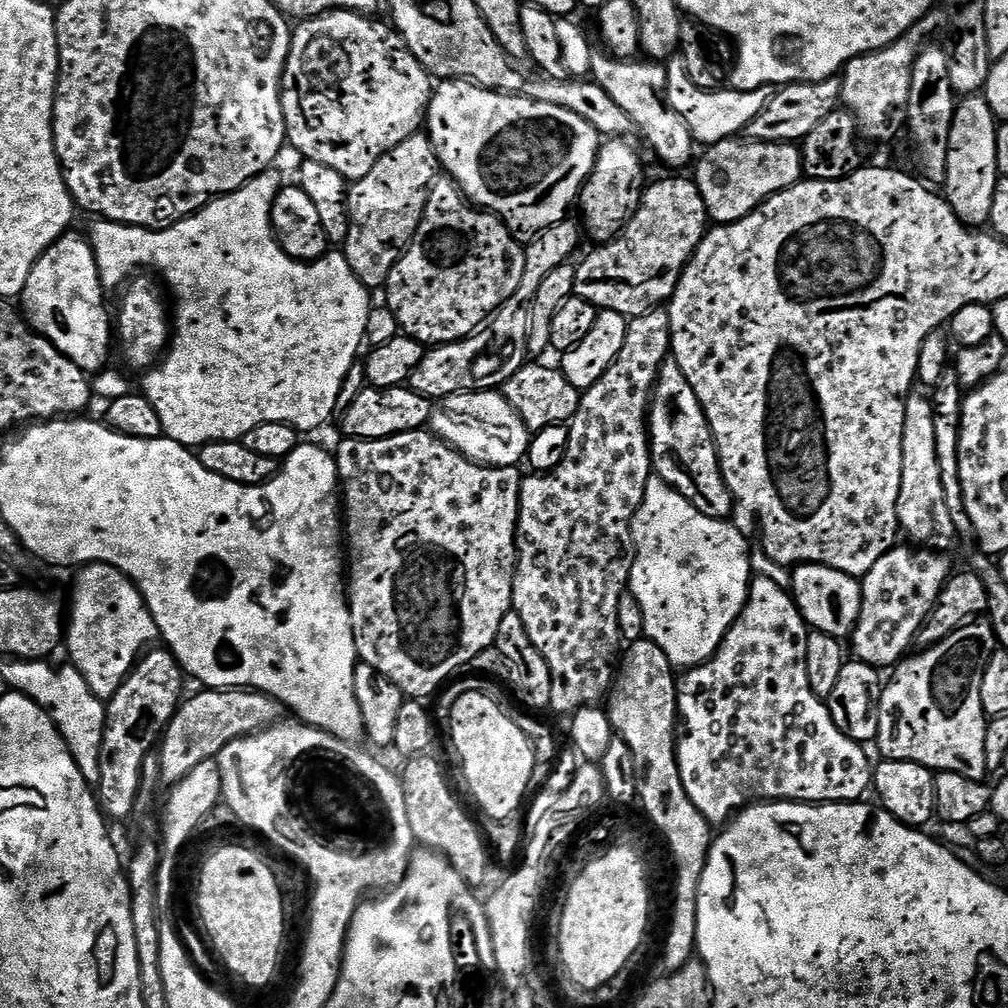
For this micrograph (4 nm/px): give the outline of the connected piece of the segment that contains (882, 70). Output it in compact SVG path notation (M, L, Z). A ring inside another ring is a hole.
M940 10L927 12L906 34L902 34L890 46L862 54L845 64L840 76L843 107L847 108L856 120L857 129L865 141L888 144L899 132L905 131L908 122L908 99L910 98L910 78L914 62L926 42L944 24Z

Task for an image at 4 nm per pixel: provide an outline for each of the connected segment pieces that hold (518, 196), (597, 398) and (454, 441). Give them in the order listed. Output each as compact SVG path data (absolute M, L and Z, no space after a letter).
M441 80L435 85L432 99L428 101L428 115L426 117L426 134L432 140L436 151L436 158L440 161L441 169L456 181L460 191L468 197L477 208L491 212L499 216L500 221L507 226L510 234L521 242L533 240L539 232L544 232L550 226L562 222L573 211L574 205L579 201L580 191L584 189L584 183L594 170L596 159L600 153L602 137L593 124L586 118L574 114L574 110L566 110L557 104L550 102L538 102L531 100L529 96L522 96L510 92L498 92L494 88L483 88L481 84L474 84L471 80Z
M663 307L653 308L651 312L641 316L633 316L629 319L626 330L626 342L622 342L622 351L618 358L581 395L580 405L570 421L570 446L562 458L562 462L553 472L528 474L520 482L520 513L518 514L518 526L516 527L516 573L514 574L514 590L512 591L512 611L522 618L526 625L526 632L530 634L530 640L534 646L538 646L538 652L546 658L546 664L550 666L550 708L551 711L568 712L575 714L579 708L596 706L607 697L612 681L615 680L618 671L618 661L622 656L622 637L618 626L618 602L622 594L628 588L628 579L632 573L632 519L636 516L638 506L644 501L646 494L646 482L652 475L652 445L648 435L648 414L652 402L652 389L656 387L656 381L660 378L660 368L665 360L669 359L672 350L672 335L670 334L670 318Z
M469 390L445 396L433 407L430 428L477 464L489 464L492 468L511 467L519 465L528 455L528 427L500 390Z

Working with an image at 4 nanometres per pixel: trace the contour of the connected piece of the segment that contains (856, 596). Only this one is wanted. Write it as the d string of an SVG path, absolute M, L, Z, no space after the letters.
M798 564L790 572L790 591L792 599L800 607L800 613L803 614L805 622L809 629L830 634L837 638L851 637L856 629L856 623L862 610L862 590L861 581L857 577L846 574L830 564Z

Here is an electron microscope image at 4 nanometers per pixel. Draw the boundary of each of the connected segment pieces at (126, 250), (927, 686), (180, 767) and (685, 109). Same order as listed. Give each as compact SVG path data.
M276 170L263 172L250 182L246 182L238 190L227 192L224 196L217 196L206 207L199 208L191 216L186 216L183 220L157 229L139 228L133 224L119 224L103 218L91 221L93 224L90 243L94 250L98 274L105 289L112 290L116 287L119 289L137 270L151 269L148 267L153 264L157 268L155 271L162 277L163 283L167 287L169 284L173 294L176 295L174 327L170 332L170 343L159 363L145 375L149 376L144 380L142 395L150 402L150 406L154 406L154 410L158 410L158 418L162 418L164 435L187 448L199 450L203 444L210 442L243 441L244 436L250 434L250 430L254 430L266 422L288 424L301 434L307 434L307 432L314 431L315 428L322 427L328 419L337 415L335 402L338 399L339 390L342 389L342 382L346 382L346 374L350 374L350 366L357 364L359 356L356 355L359 354L360 347L365 347L366 318L370 318L370 310L374 306L374 300L368 297L371 296L369 289L365 288L364 283L356 277L354 270L350 270L350 262L346 262L343 251L332 250L320 260L305 262L290 258L280 249L280 244L272 232L272 203L281 187L282 181Z
M977 618L967 624L963 624L961 628L955 628L948 636L937 641L936 644L929 644L920 653L909 655L907 658L895 665L892 677L887 677L886 683L883 685L880 694L880 709L878 710L878 734L874 741L875 747L880 747L880 756L889 760L909 760L910 762L918 762L922 766L931 768L936 772L957 772L958 774L966 774L966 778L974 778L975 780L984 780L989 775L990 769L986 762L986 730L988 729L989 717L984 715L984 707L982 706L982 678L986 666L990 662L990 658L998 650L998 643L995 630L987 619Z
M209 688L200 690L197 696L190 696L177 708L158 745L160 772L169 782L179 780L194 770L194 766L219 757L220 751L230 742L269 727L281 719L280 701L267 696L265 692L246 688Z
M677 54L667 61L668 70L668 97L669 106L678 114L682 114L682 122L690 126L690 134L695 138L697 145L707 146L717 144L723 140L739 137L762 114L762 110L770 102L773 94L771 87L738 92L727 90L713 90L708 86L701 86L688 73L688 66L683 55Z

